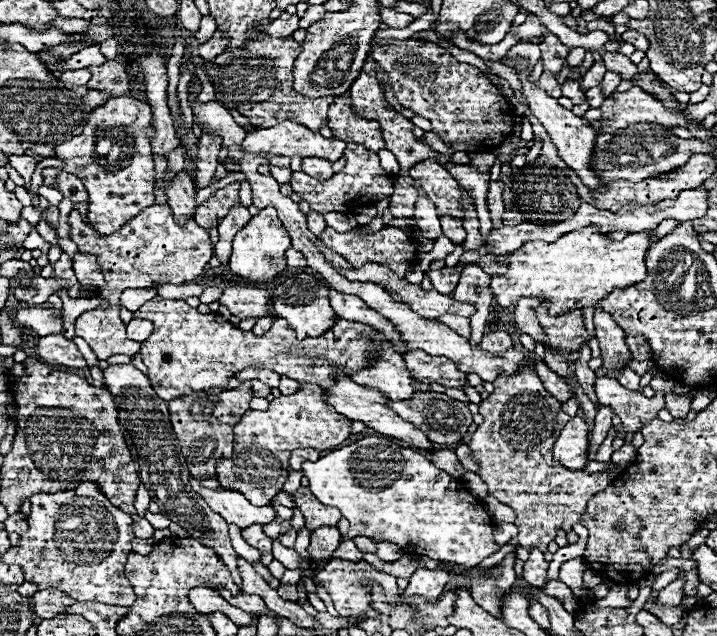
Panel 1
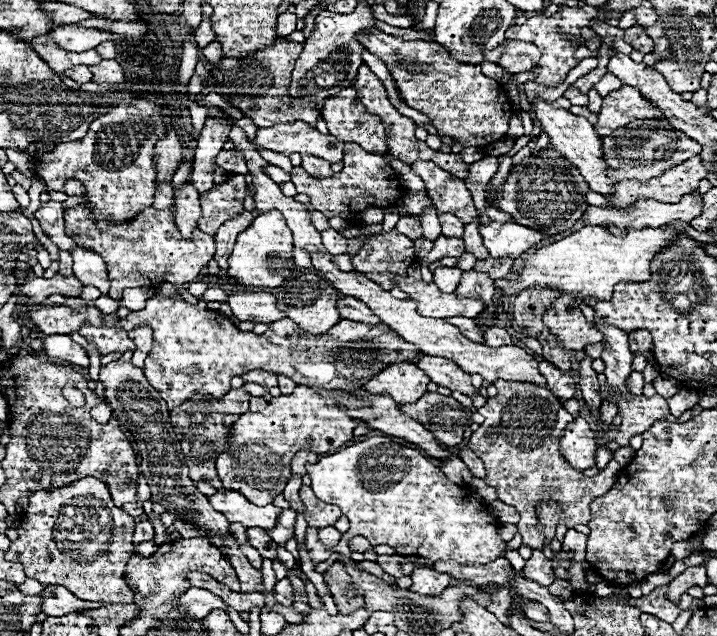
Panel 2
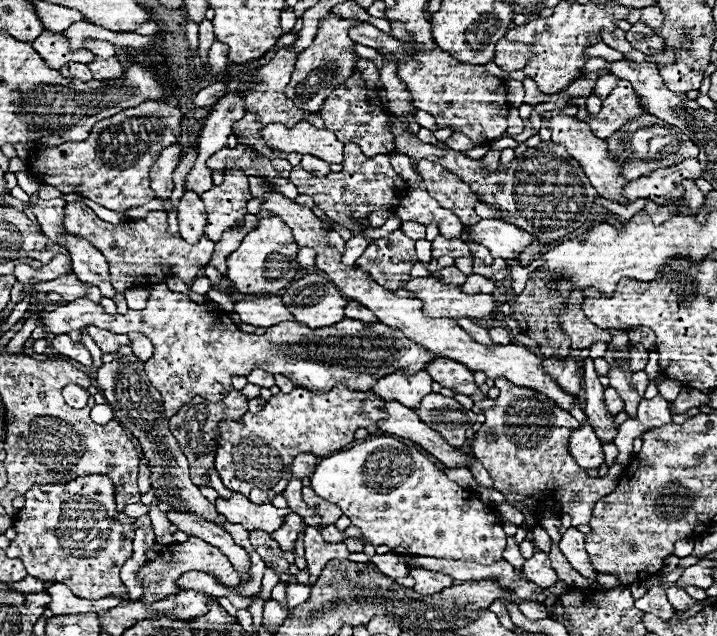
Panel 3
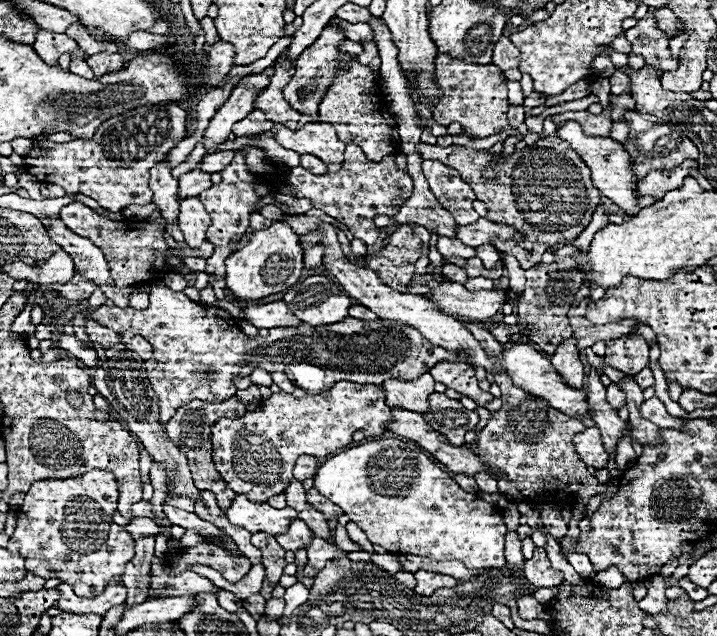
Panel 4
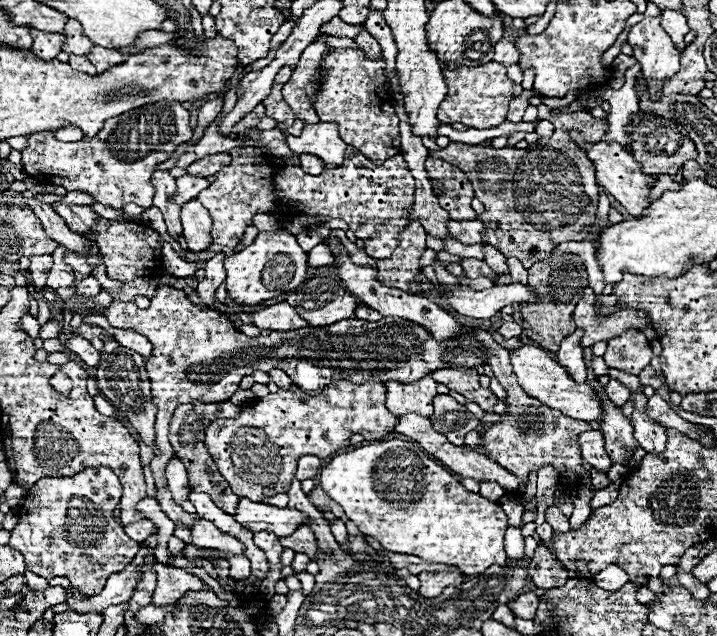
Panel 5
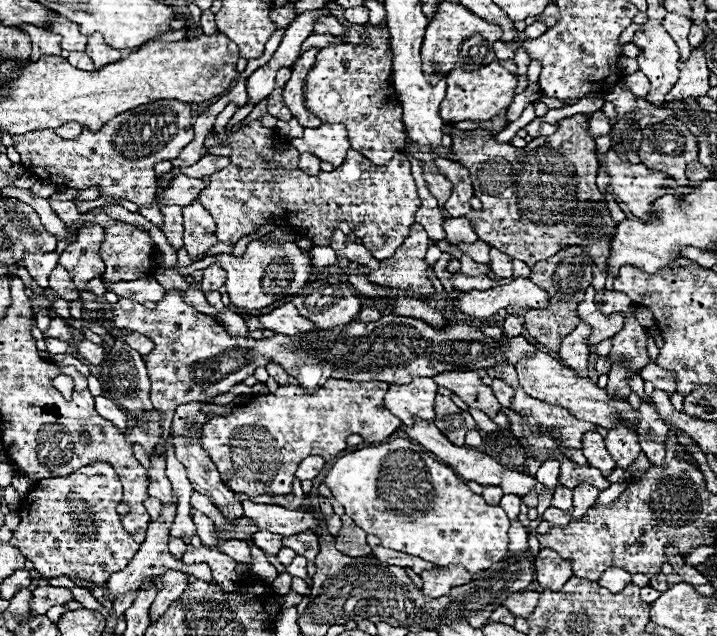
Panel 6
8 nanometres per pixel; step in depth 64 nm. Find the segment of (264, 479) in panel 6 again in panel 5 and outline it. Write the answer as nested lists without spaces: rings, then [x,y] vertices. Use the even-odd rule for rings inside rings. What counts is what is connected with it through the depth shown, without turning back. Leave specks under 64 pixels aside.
[[[338,380],[316,396],[292,384],[288,390],[280,388],[276,394],[268,394],[244,406],[236,418],[208,424],[204,444],[230,488],[238,496],[262,502],[266,496],[290,490],[296,462],[302,456],[314,454],[328,458],[340,448],[346,448],[352,434],[362,434],[366,440],[382,440],[390,434],[398,418],[388,412],[384,398],[386,386],[382,382],[352,384]]]

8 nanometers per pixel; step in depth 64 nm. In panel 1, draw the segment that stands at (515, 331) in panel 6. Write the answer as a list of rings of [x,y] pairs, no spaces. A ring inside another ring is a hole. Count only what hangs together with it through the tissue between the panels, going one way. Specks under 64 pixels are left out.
[[[496,330],[496,332],[486,332],[482,336],[482,342],[480,342],[480,348],[486,350],[486,352],[494,352],[494,354],[500,354],[500,352],[506,352],[506,348],[512,348],[512,340],[508,336],[508,332],[504,330]]]

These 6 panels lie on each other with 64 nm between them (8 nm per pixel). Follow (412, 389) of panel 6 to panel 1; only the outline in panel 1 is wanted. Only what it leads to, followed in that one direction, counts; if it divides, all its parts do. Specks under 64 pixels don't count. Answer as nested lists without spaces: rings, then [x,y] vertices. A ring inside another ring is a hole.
[[[380,348],[382,358],[376,360],[374,366],[350,374],[350,380],[358,382],[366,388],[380,390],[390,400],[410,400],[418,390],[414,382],[418,382],[412,372],[406,368],[404,358],[392,348]]]

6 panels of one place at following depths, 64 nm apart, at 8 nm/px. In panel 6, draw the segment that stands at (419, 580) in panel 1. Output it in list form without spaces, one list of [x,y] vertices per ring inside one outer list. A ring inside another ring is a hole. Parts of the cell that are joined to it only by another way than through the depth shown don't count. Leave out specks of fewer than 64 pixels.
[[[450,564],[446,568],[432,568],[420,574],[420,578],[424,580],[422,592],[430,598],[440,598],[440,596],[448,596],[452,588],[456,586],[464,586],[470,580],[474,580],[474,576],[470,572],[466,572],[466,568],[462,568],[460,564]]]

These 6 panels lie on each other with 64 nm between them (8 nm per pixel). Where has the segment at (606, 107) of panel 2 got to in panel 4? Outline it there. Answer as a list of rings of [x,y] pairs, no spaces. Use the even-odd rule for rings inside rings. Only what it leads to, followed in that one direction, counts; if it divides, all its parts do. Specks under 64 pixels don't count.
[[[616,70],[612,76],[610,76],[610,84],[612,84],[612,94],[622,94],[628,86],[630,86],[630,80],[624,72]],[[608,106],[600,116],[586,116],[586,120],[578,120],[580,126],[588,136],[608,136],[612,130],[612,120],[610,120],[610,108]]]

